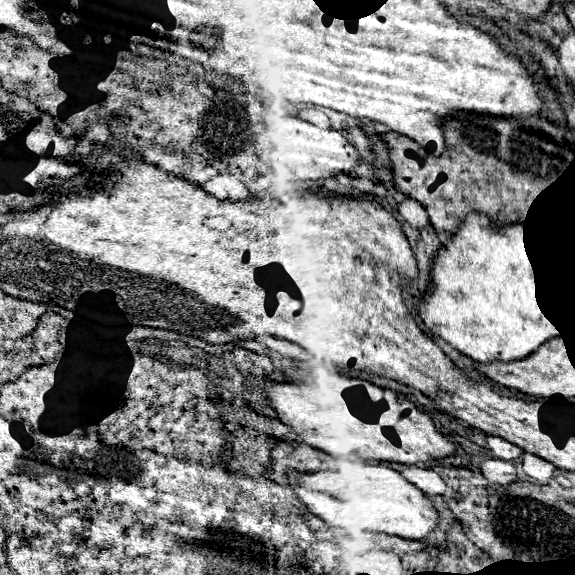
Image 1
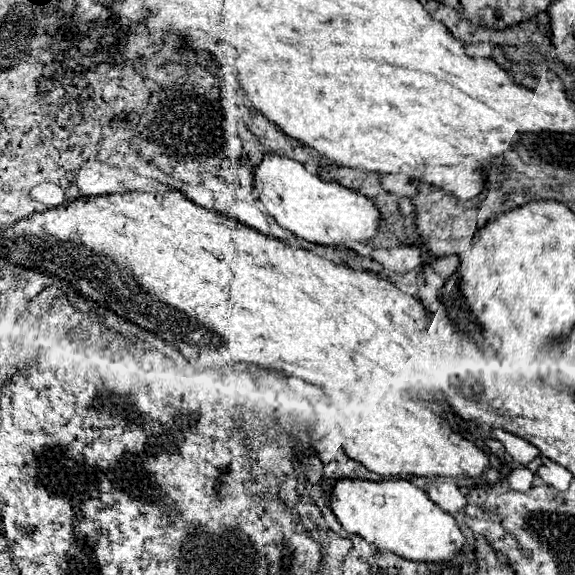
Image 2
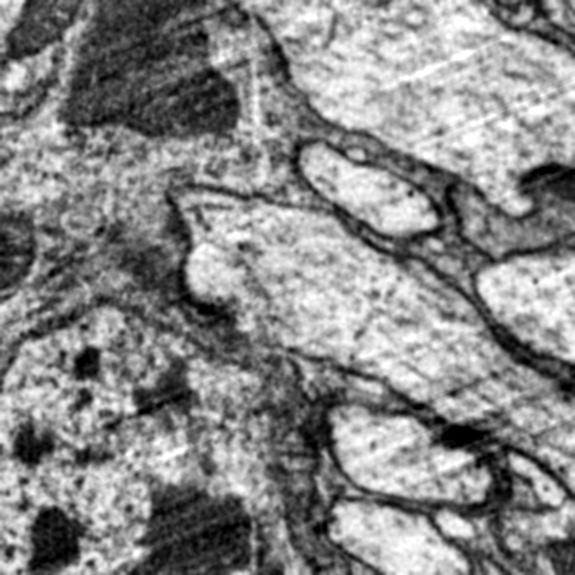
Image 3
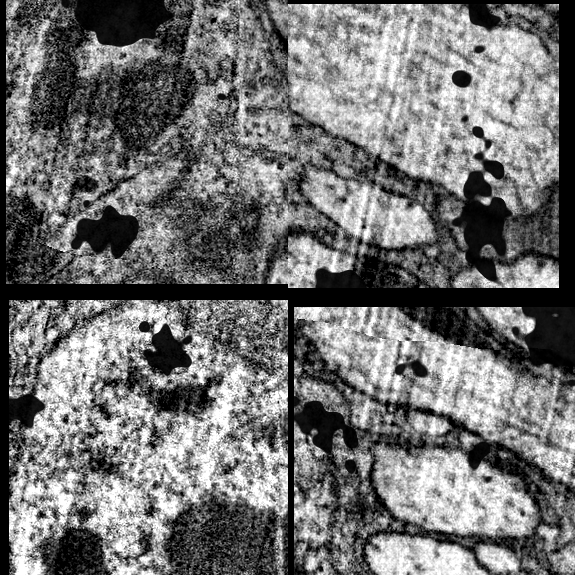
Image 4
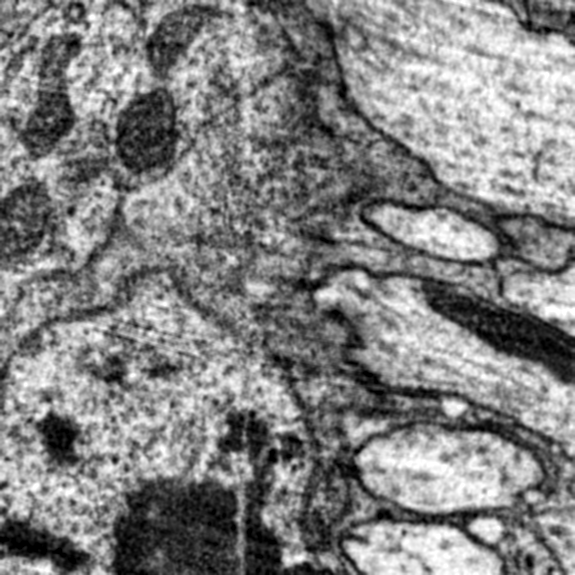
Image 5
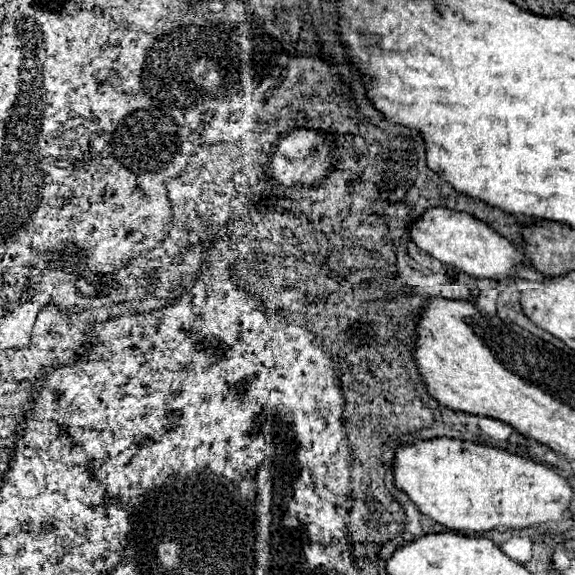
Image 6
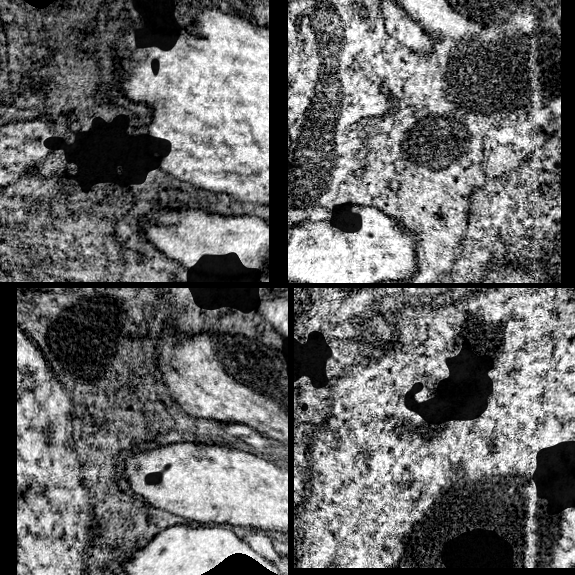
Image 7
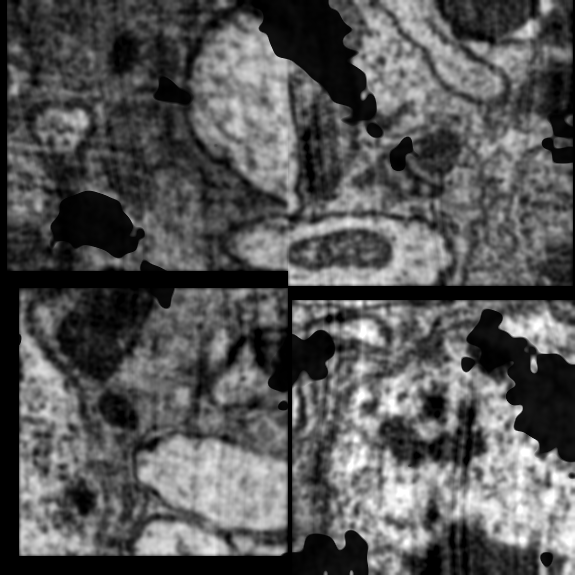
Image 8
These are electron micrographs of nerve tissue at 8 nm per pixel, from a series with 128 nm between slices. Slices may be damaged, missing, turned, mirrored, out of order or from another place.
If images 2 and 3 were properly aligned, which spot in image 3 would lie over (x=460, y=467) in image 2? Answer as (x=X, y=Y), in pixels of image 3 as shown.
(x=447, y=481)

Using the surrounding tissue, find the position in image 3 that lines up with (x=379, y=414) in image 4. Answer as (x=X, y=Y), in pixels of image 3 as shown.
(x=355, y=391)

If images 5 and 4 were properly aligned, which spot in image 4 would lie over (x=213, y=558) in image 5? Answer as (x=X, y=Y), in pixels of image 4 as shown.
(x=251, y=571)

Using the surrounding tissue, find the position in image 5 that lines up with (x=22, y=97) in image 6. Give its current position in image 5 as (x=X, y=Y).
(x=39, y=108)

